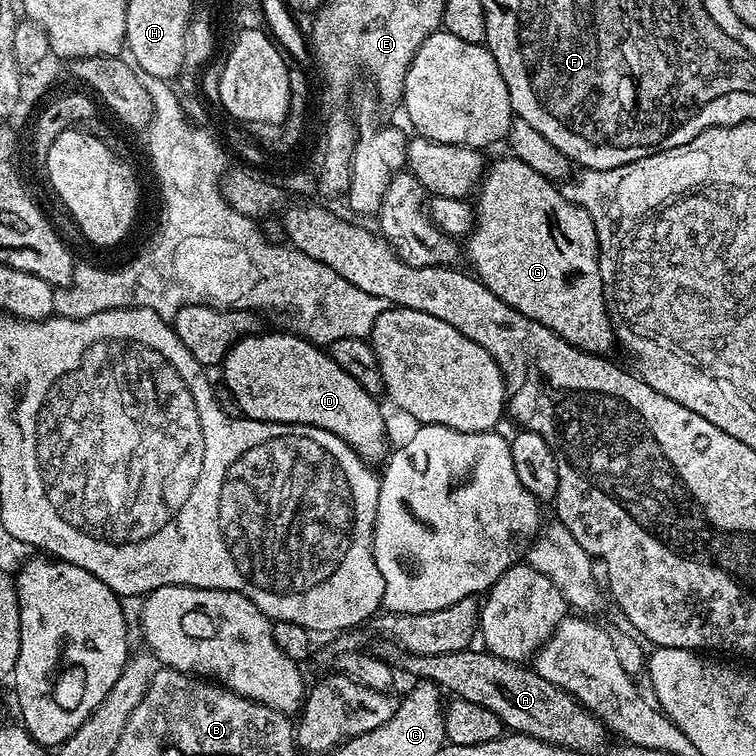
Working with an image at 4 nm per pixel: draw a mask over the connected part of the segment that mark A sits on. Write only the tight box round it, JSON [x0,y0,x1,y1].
[374,638,605,754]

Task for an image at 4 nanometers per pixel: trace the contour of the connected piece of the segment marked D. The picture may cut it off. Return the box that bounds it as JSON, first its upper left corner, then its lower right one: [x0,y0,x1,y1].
[222,330,390,462]

